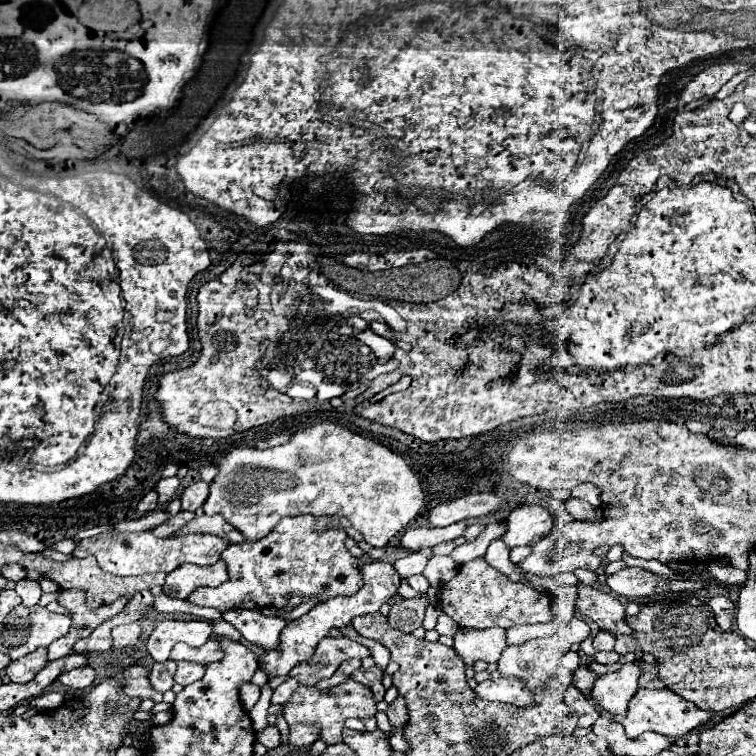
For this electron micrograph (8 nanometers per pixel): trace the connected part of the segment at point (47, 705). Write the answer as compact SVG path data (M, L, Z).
M45 692L45 694L41 694L41 696L37 696L35 700L31 700L29 704L33 706L33 708L37 708L37 710L53 710L53 708L59 708L61 704L63 704L63 694L59 694L59 692Z

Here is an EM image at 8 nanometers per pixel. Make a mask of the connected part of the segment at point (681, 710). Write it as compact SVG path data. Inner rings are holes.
M639 688L637 694L631 698L629 702L629 712L625 716L613 716L613 720L617 720L623 728L625 728L625 734L627 738L637 738L641 732L645 730L653 730L653 732L659 732L667 738L683 738L687 732L703 726L705 722L709 722L713 716L711 710L703 710L703 708L697 708L695 704L683 700L681 696L677 696L675 692L667 690L667 688L653 688L653 690L647 690L647 688Z

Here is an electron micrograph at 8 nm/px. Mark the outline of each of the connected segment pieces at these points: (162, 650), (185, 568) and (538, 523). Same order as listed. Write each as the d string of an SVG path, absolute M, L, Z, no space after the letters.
M161 620L147 638L147 652L155 662L165 662L177 642L201 646L211 638L211 622L207 620Z
M217 560L211 566L197 566L197 564L181 564L173 572L167 574L163 592L171 598L187 600L191 590L199 586L221 586L227 580L227 564Z
M539 504L531 506L519 506L515 508L507 518L507 532L501 536L501 540L509 546L529 546L547 536L553 530L555 522L547 508Z

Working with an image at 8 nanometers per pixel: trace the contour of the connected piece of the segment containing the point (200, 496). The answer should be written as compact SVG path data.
M195 482L191 486L185 488L185 492L181 494L181 510L191 510L195 512L197 508L201 508L205 504L209 496L209 484L207 482Z

